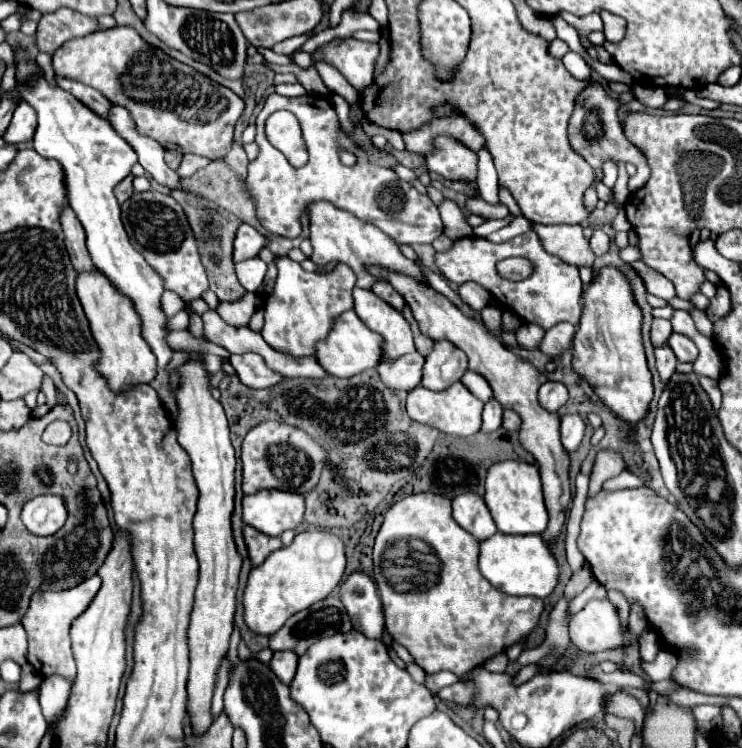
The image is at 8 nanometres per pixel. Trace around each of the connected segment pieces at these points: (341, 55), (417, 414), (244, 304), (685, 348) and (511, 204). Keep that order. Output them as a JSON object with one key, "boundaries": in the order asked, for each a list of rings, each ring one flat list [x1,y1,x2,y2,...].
{"boundaries":[[[346,38,322,46,312,56,314,60,324,60,334,68,338,68,344,74,344,78,358,92,362,92,368,84,372,84,378,52,380,48,374,42,360,42,354,38]],[[456,382,442,392,432,392,424,386,418,386,408,394,408,400,406,400,406,410,408,410,408,416,412,420,434,426,440,432,452,434,452,436,472,436,472,434,476,434,482,426,482,418,480,418,482,406,484,404,462,382]],[[246,292,240,300,234,300,234,302,220,302,218,306,218,314,228,322,228,324,234,324,234,326,248,326,250,322,250,316,254,314,254,310,262,308,264,306,264,298,260,294,250,294]],[[672,334,670,340,668,340,668,346,670,346,672,352,676,354,678,362,694,362,696,356,698,356,696,344,694,344,690,338,682,336,682,334]],[[499,186,498,192,500,202,508,207,509,212,513,214,515,218,523,216,516,201,514,200,508,189]]]}

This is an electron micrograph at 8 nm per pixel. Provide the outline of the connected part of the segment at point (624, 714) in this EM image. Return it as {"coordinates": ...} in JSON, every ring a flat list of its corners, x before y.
{"coordinates":[[614,692,612,696,608,696,604,708,608,714,614,714,614,716,624,718,624,720,632,720,638,728,642,726,644,710,642,710,640,702,628,692]]}

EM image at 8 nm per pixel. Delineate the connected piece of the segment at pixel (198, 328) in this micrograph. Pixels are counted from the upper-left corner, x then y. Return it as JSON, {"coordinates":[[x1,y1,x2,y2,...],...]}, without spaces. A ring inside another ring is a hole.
{"coordinates":[[190,312,190,314,189,314,188,330,195,337,206,340,206,338,205,338,205,336,203,334,203,322,202,322,202,319,198,314,196,314,194,312]]}

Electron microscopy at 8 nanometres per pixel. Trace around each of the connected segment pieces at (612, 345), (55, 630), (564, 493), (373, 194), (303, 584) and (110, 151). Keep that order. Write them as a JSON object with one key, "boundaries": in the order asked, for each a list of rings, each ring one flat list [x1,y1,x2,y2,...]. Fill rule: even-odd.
{"boundaries":[[[606,266,586,286,584,310,578,332,574,336,574,370,596,390,598,398,628,426,634,426,646,416,648,404,654,394,641,328,642,312,632,298,626,276,612,266]],[[94,574,92,578,84,580,82,584,70,588,70,590,60,590,60,592,38,592,32,596,30,608,26,616,22,618,22,626,28,632,28,662,40,676,52,676,58,674,66,678,70,684,76,678,76,664,72,658,70,650,70,626,72,622,86,610,86,606,92,602,92,598,98,594,102,582,100,576]],[[366,266,366,270,376,278,388,280,402,294,402,298,406,298,406,304,412,308,412,314,418,320,422,334,430,336,432,340,446,338,448,342,458,346,468,356,468,368,488,380,490,388,494,390,494,398,504,408,512,408,514,412,520,414,520,418,522,418,522,426,518,430,520,442,536,458,536,462,540,466,544,500,546,500,546,508,550,514,550,524,544,530,542,538,546,542,554,540,566,522,566,508,570,502,570,482,568,482,570,460,568,460,568,454,560,442,560,416,552,414,548,410,542,410,542,406,538,404,538,388,548,378,540,370,536,370,530,362,518,366,518,360,522,360,520,356,510,352,494,334,490,334,484,328,484,324,480,320,474,320,474,318,462,314,462,310,454,302,450,302,444,294,436,292,428,284,424,284,416,278,408,278,406,274,400,274,394,270,384,270,380,266]],[[274,92,266,98,264,108,256,118,256,128,260,154,254,162,250,162,246,182,258,206,258,218,268,232,296,238,300,234,298,218,300,214,306,214,308,204,316,200,328,200,334,206,356,214,360,220,378,226,399,245,432,244,443,233,443,223,434,202,426,194,418,192,412,184,398,180,390,168,370,164,368,158,360,154,358,146,340,132,338,116,326,98,316,98,316,94,286,98],[276,110,288,110,300,122,302,138,310,158,308,164,298,170,290,166,286,156,282,156,282,152,276,150,266,136,262,136,266,118],[340,150,352,150,354,154,360,154,360,162,356,166,344,166,338,156]],[[324,530,296,534,294,542,276,550,266,562,252,568,244,592,244,620,256,634,272,636,286,618,324,600,340,584,346,570,344,542,340,536]],[[16,48,14,66,16,66,16,82,22,88,20,92,22,100,26,100,38,114,38,128,32,140,34,150,44,158,52,158,60,162,64,170,66,196,86,230,86,244,94,266,100,272,104,272,108,278,112,278,112,284,134,302,136,312,142,316,142,328,144,328,142,334,150,344,152,352,156,354,160,368,158,376,150,382,150,386,158,392,164,408,168,410,168,416,176,418,178,406,174,392,170,392,168,370,166,370,166,364,172,358,172,350,164,340,166,316,160,310,160,296,164,292,164,282,130,244,128,234,120,220,120,204,116,202,114,196,114,186,130,174,130,168,138,160,136,152,132,150,132,146,128,146,128,142,124,142,124,138,120,138,112,130,112,126,104,118,88,110,78,98,72,98,72,94,60,90,58,86,50,86,42,68,36,64,36,60,28,58,26,50]]]}

